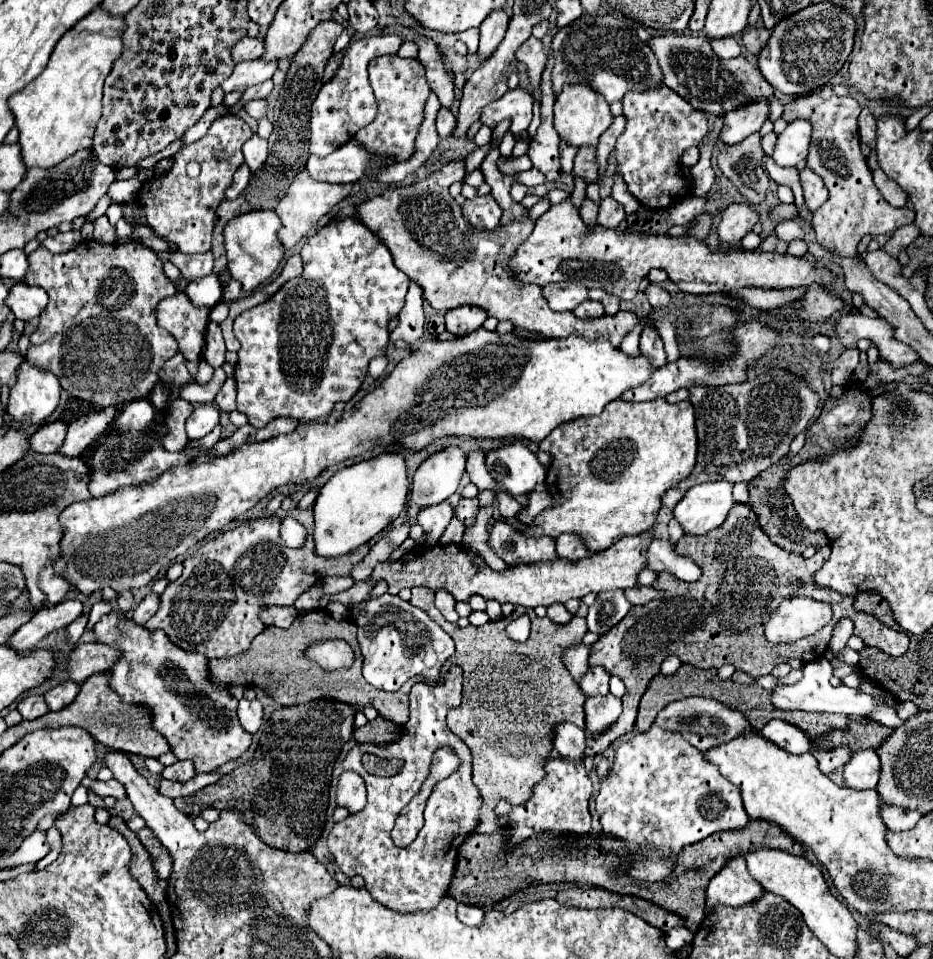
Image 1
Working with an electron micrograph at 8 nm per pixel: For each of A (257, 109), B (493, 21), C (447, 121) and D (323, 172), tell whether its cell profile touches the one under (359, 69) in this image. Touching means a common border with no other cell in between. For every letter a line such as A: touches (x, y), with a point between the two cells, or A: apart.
A: apart
B: apart
C: apart
D: touches (331, 152)

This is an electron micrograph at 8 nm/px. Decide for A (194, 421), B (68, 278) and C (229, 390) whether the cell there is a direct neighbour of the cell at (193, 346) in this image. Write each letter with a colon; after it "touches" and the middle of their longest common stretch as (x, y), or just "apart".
A: apart
B: touches (164, 328)
C: apart

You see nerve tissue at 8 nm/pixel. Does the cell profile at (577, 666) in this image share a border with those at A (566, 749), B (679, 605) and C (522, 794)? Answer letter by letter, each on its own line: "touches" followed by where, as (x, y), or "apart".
A: apart
B: touches (588, 656)
C: touches (566, 666)

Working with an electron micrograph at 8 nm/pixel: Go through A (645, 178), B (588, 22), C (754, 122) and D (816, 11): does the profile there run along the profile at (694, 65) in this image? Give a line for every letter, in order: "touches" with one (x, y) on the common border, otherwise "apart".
A: touches (687, 101)
B: touches (658, 63)
C: touches (748, 105)
D: touches (765, 78)

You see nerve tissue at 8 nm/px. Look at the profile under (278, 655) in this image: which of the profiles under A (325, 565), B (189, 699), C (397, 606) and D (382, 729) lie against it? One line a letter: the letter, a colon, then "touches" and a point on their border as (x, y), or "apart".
A: touches (241, 653)
B: touches (214, 676)
C: touches (375, 686)
D: touches (389, 720)

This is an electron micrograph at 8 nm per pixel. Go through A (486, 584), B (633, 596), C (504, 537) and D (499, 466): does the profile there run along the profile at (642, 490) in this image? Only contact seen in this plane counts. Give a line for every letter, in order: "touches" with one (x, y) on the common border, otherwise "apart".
A: touches (619, 539)
B: apart
C: touches (538, 536)
D: touches (546, 475)

